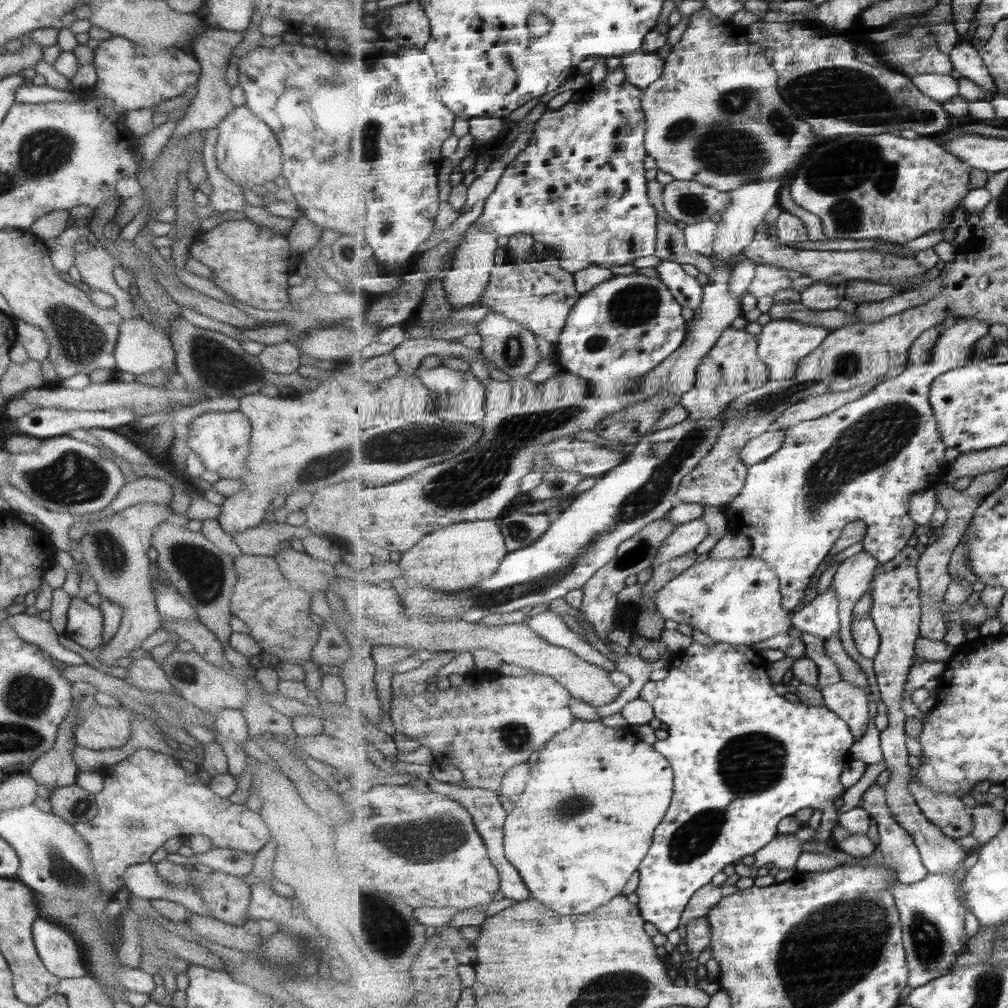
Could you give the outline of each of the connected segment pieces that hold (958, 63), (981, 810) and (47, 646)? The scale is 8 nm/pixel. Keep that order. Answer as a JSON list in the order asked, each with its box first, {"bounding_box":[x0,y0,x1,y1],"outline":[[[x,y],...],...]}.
[{"bounding_box":[950,43,999,98],"outline":[[[969,43],[956,44],[950,54],[953,70],[977,83],[979,87],[983,87],[987,91],[987,97],[991,95],[991,98],[993,98],[994,94],[999,92],[995,78],[991,76],[991,72],[989,72],[989,68],[987,68],[977,46]]]},{"bounding_box":[970,800,1007,848],"outline":[[[983,800],[976,802],[970,812],[975,824],[971,836],[976,839],[979,848],[993,840],[1006,826],[1007,819],[1004,812],[992,810]]]},{"bounding_box":[3,612,84,665],"outline":[[[23,612],[9,615],[3,621],[15,630],[21,640],[25,640],[29,644],[35,644],[39,647],[39,650],[43,650],[51,658],[68,665],[84,663],[79,653],[73,653],[59,644],[58,634],[53,630],[49,621],[41,620],[36,615],[27,615]]]}]

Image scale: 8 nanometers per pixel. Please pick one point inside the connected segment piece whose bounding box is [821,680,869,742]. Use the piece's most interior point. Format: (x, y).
(849, 701)

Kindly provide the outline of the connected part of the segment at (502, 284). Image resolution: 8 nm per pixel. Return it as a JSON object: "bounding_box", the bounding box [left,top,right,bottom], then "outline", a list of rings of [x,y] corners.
{"bounding_box":[480,248,581,383],"outline":[[[500,248],[496,269],[493,270],[485,295],[481,297],[480,306],[489,306],[493,311],[503,313],[507,318],[521,323],[525,328],[532,330],[537,337],[550,343],[553,350],[551,356],[541,360],[537,369],[533,369],[533,372],[525,377],[531,382],[544,383],[564,370],[561,354],[558,353],[559,338],[573,307],[581,300],[581,295],[577,290],[574,274],[563,270],[561,266],[553,266],[545,260],[518,264],[510,258],[507,248]]]}

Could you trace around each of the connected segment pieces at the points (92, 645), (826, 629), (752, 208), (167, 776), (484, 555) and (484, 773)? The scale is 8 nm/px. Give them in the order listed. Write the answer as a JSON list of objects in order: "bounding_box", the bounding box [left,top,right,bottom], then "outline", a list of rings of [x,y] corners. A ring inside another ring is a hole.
[{"bounding_box":[62,596,103,650],"outline":[[[79,596],[72,597],[62,634],[87,650],[99,648],[103,642],[102,612],[99,607],[88,604]]]},{"bounding_box":[793,587,841,639],"outline":[[[833,587],[816,596],[799,612],[794,613],[793,623],[806,633],[827,639],[836,635],[841,638],[841,618],[839,597]]]},{"bounding_box":[713,180,783,259],"outline":[[[783,180],[759,181],[745,184],[728,193],[730,204],[724,209],[715,234],[713,257],[729,259],[737,254],[743,254],[743,249],[751,245],[755,239],[757,228],[765,222],[766,215],[779,205],[779,193]]]},{"bounding_box":[72,749,271,894],"outline":[[[137,749],[129,757],[121,759],[114,766],[100,769],[102,789],[94,794],[96,816],[86,822],[72,825],[72,828],[87,844],[94,876],[97,876],[103,894],[117,892],[124,884],[124,872],[127,866],[147,862],[149,856],[163,846],[165,840],[178,836],[201,834],[211,841],[213,847],[243,850],[255,853],[271,839],[270,832],[260,815],[248,810],[243,804],[231,803],[228,799],[217,796],[207,784],[200,781],[196,773],[191,774],[175,763],[173,757],[148,749]]]},{"bounding_box":[398,520,507,593],"outline":[[[498,520],[461,522],[425,535],[421,542],[402,554],[398,565],[402,576],[410,584],[425,585],[445,593],[457,593],[471,590],[475,585],[493,577],[507,553],[506,538]]]},{"bounding_box":[390,671,577,791],"outline":[[[474,671],[468,676],[464,677],[465,682],[459,686],[448,685],[447,690],[435,690],[433,687],[419,694],[418,696],[405,697],[405,696],[393,696],[391,702],[390,718],[394,723],[394,727],[397,733],[405,734],[419,740],[423,747],[427,747],[431,750],[434,757],[434,765],[443,766],[446,764],[452,764],[457,766],[461,772],[464,774],[465,783],[467,783],[467,788],[482,788],[490,791],[499,791],[502,782],[505,778],[505,773],[509,772],[513,766],[517,766],[521,763],[525,763],[531,758],[533,752],[537,750],[541,753],[541,748],[543,745],[547,745],[552,739],[559,734],[561,731],[567,730],[571,727],[577,720],[576,716],[572,714],[572,708],[569,705],[571,701],[572,694],[569,690],[562,686],[557,679],[552,678],[548,675],[541,675],[536,672],[533,674],[527,674],[525,676],[516,677],[515,676],[503,676],[491,671]]]}]

